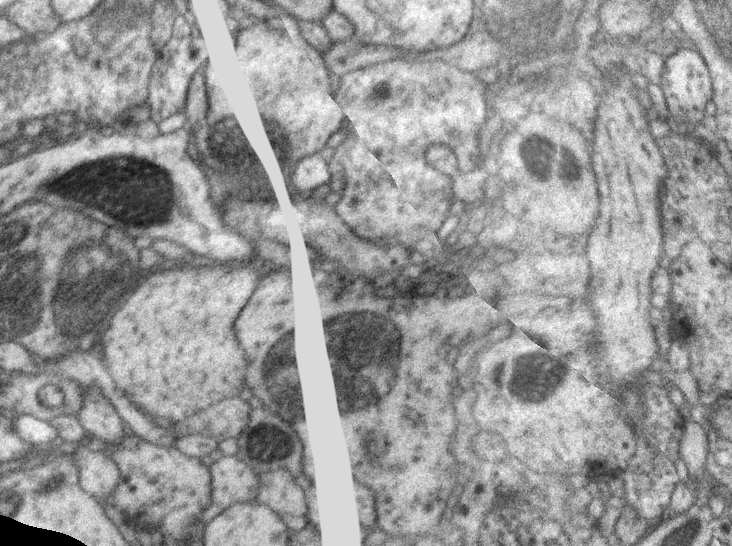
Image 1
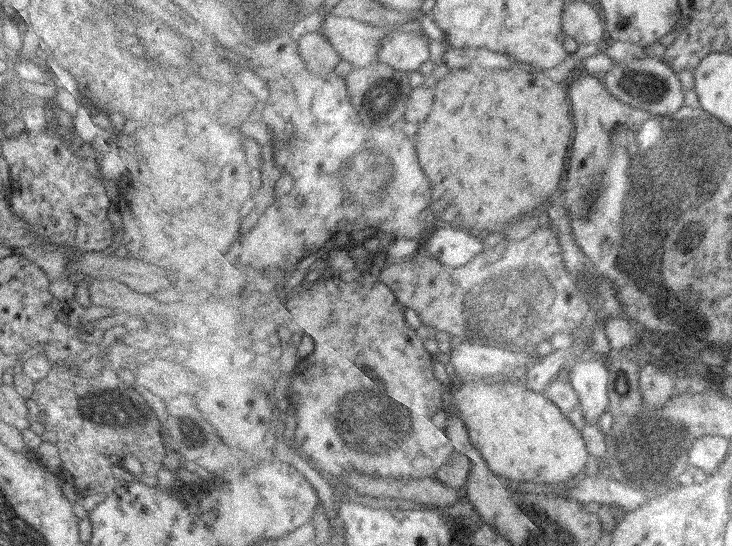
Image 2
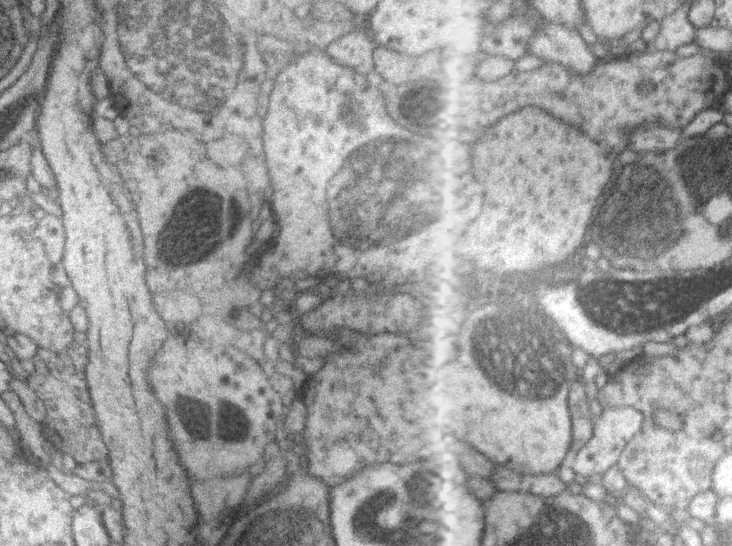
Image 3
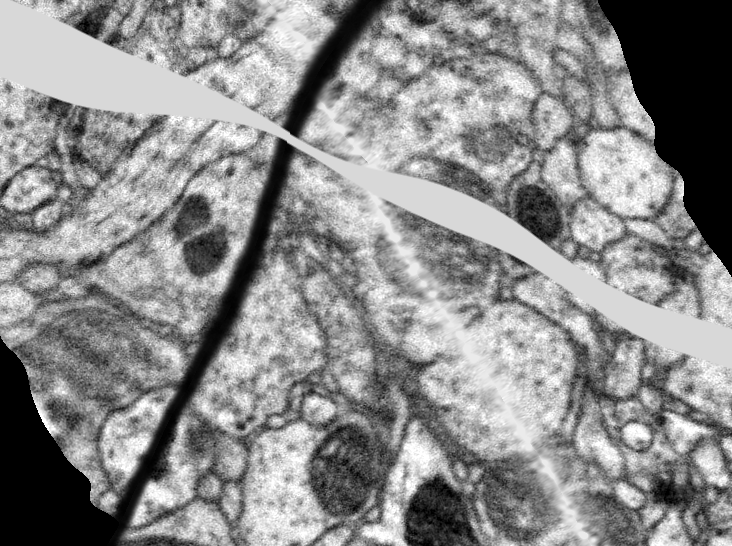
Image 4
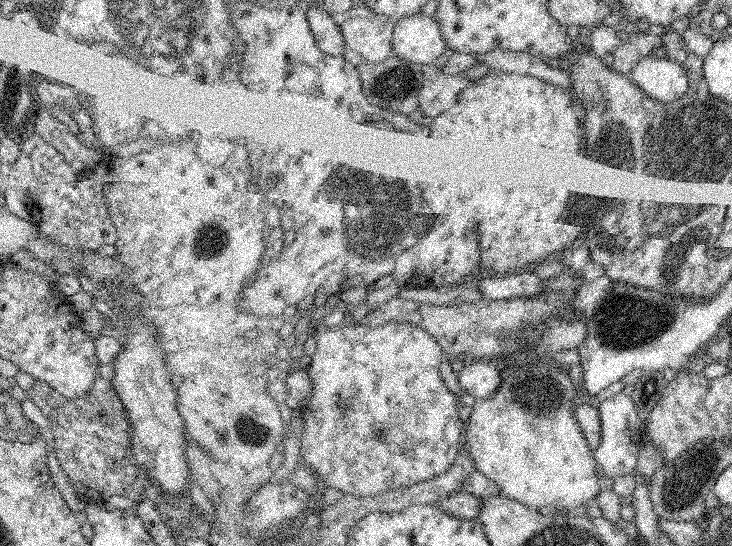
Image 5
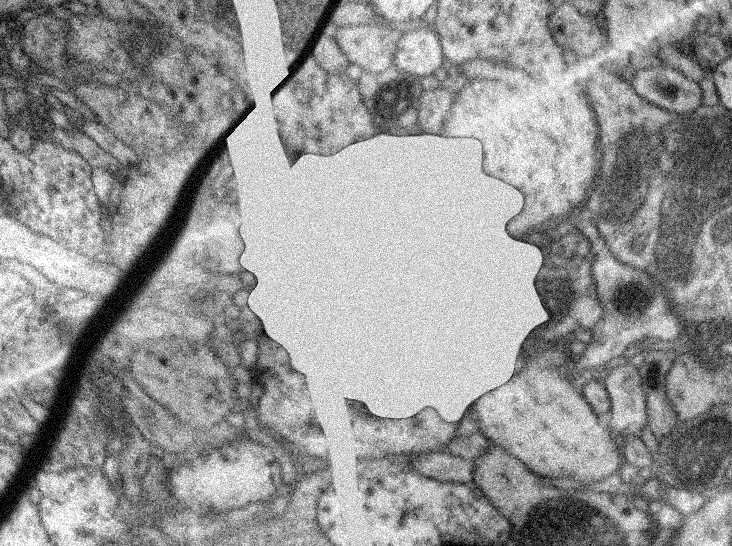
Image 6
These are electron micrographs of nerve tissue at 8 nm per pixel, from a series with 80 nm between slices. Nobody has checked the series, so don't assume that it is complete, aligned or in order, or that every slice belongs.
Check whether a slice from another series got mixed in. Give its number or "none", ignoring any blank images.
none

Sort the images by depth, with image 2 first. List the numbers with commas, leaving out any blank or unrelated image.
2, 6, 5, 1, 4, 3

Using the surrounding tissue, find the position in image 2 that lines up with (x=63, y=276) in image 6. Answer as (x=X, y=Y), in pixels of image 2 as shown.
(x=73, y=264)

